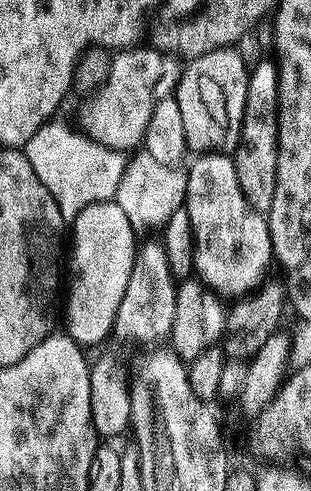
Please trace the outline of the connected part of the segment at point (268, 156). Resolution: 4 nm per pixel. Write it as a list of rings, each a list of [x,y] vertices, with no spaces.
[[[260,59],[247,77],[247,105],[243,111],[243,130],[234,153],[235,173],[248,204],[256,210],[270,209],[277,186],[279,153],[279,70],[274,59]]]

